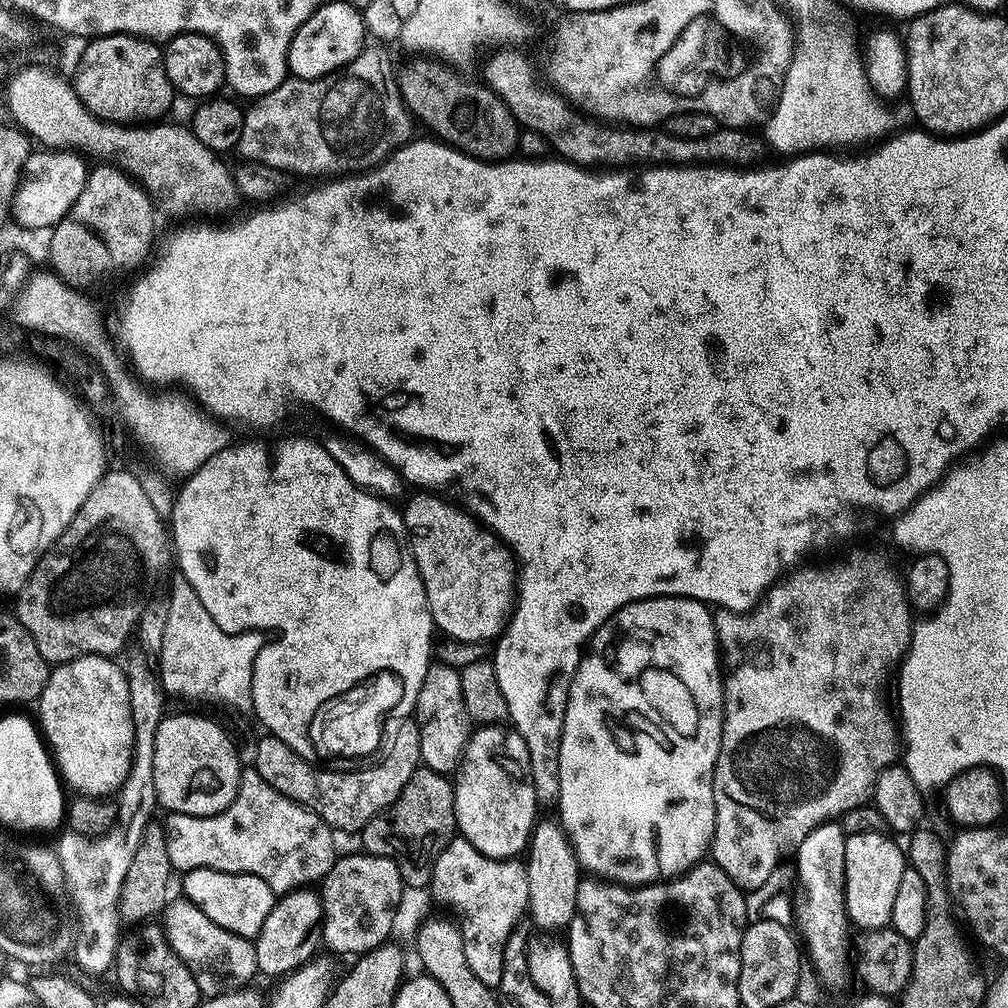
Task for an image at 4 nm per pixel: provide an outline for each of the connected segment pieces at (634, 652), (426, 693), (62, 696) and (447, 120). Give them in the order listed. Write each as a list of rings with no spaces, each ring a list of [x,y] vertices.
[[[651,596],[648,600],[636,600],[633,604],[625,604],[592,635],[568,687],[564,733],[560,739],[561,793],[558,801],[558,823],[567,834],[568,841],[572,843],[572,853],[585,873],[605,882],[625,886],[659,884],[683,876],[709,855],[716,821],[712,775],[722,742],[723,721],[722,657],[716,643],[716,622],[709,605],[685,596]]]
[[[439,662],[428,665],[426,678],[422,678],[422,684],[414,692],[414,719],[422,738],[421,765],[435,772],[455,773],[470,735],[470,721],[466,702],[462,702],[462,682],[457,669]]]
[[[79,656],[76,660],[71,660],[65,664],[57,664],[48,673],[48,681],[38,698],[40,704],[39,727],[42,729],[43,739],[54,757],[55,767],[62,777],[63,783],[69,789],[73,788],[73,793],[81,796],[91,796],[93,798],[108,798],[113,794],[119,793],[120,787],[126,782],[128,771],[132,765],[132,751],[134,750],[134,718],[130,714],[130,690],[128,689],[128,677],[125,669],[116,665],[115,659],[107,656]]]
[[[412,58],[405,68],[398,72],[400,97],[409,113],[417,121],[426,124],[443,143],[455,146],[468,156],[475,156],[477,160],[506,160],[515,157],[520,142],[521,125],[516,123],[512,111],[505,106],[502,98],[483,83],[475,84],[472,80],[463,80],[459,71],[445,66],[434,58]]]

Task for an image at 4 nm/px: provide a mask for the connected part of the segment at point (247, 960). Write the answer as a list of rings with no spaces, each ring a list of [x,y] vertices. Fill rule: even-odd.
[[[186,898],[169,899],[162,913],[164,937],[170,942],[174,954],[192,971],[198,982],[201,997],[221,996],[253,983],[256,971],[256,945],[247,936],[239,936],[230,930],[222,930],[194,902]]]

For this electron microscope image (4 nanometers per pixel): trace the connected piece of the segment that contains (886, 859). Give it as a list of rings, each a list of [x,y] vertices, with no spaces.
[[[883,831],[867,832],[848,836],[845,842],[846,870],[844,871],[844,909],[848,912],[848,919],[863,930],[873,928],[887,928],[892,923],[894,898],[900,885],[902,874],[906,867],[906,852],[891,840],[891,835],[883,836]]]

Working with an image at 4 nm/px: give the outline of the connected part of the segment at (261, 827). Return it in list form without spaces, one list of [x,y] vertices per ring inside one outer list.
[[[252,766],[241,767],[238,794],[225,812],[213,816],[169,812],[162,823],[166,854],[170,854],[177,873],[195,868],[245,872],[262,878],[277,894],[315,885],[323,880],[338,858],[337,837],[326,821],[286,798],[286,794],[278,794]]]

